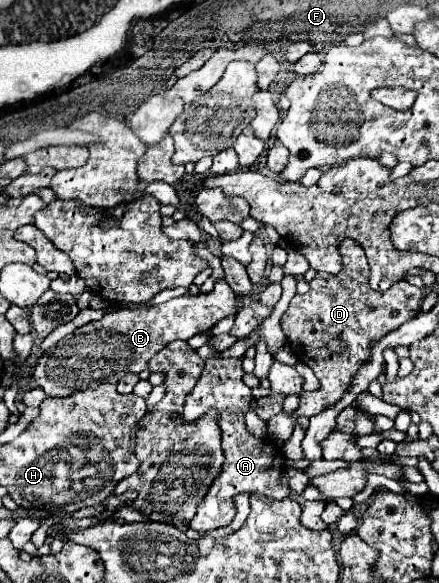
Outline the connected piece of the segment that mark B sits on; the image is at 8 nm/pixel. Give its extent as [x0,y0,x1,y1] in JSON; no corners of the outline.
[35,278,237,398]

